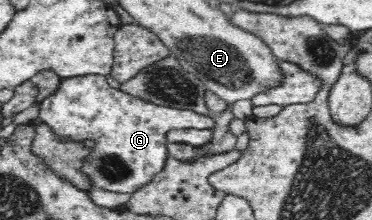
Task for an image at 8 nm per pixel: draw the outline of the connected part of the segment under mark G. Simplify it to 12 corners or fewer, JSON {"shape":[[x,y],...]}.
{"shape":[[104,75],[60,78],[37,122],[91,143],[93,192],[132,194],[165,169],[169,131],[213,129]]}

